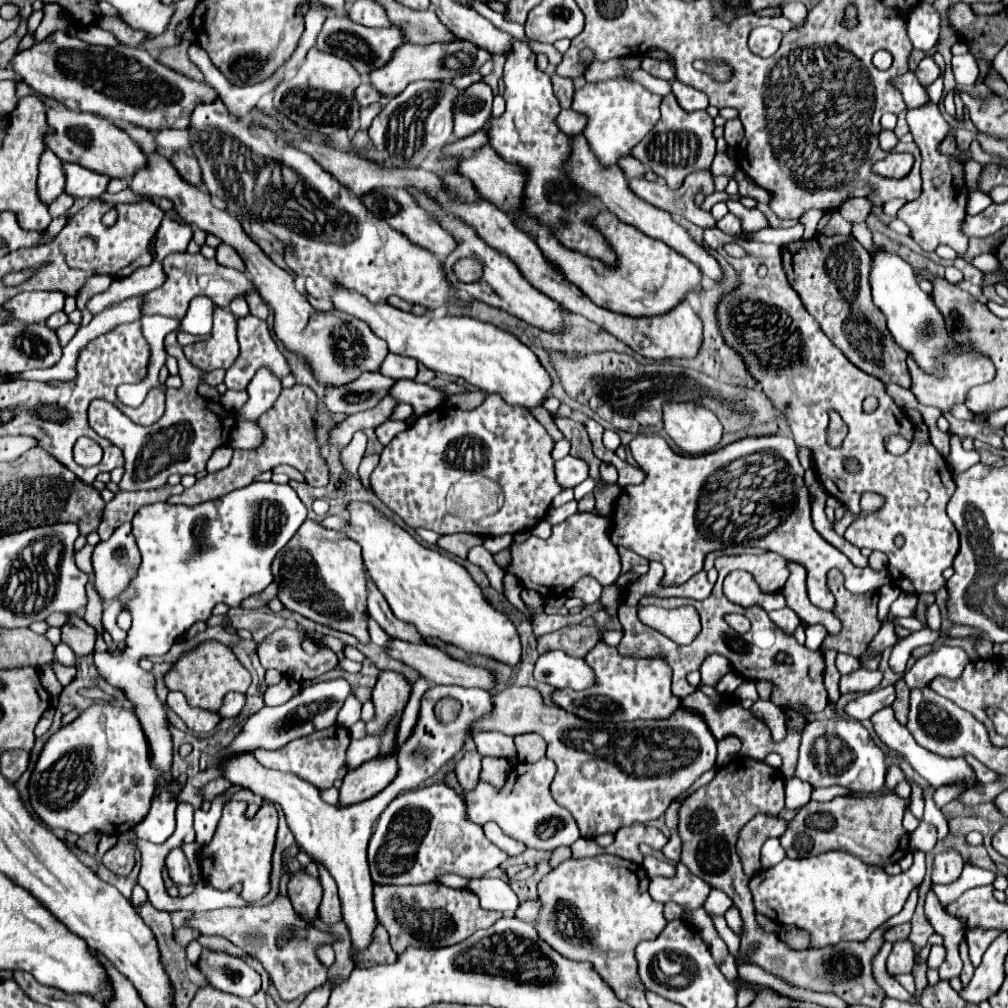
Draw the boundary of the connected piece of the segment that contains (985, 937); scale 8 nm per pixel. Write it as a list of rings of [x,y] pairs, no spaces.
[[[966,929],[966,941],[970,947],[970,961],[974,967],[980,965],[980,949],[988,949],[988,945],[1002,935],[1002,931],[994,931],[994,929]]]

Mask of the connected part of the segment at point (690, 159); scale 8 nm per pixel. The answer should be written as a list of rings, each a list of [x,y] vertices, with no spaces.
[[[668,95],[662,99],[660,105],[660,121],[654,125],[654,129],[634,147],[632,155],[652,169],[658,177],[666,181],[670,189],[680,189],[684,183],[684,177],[696,169],[708,169],[714,155],[716,155],[716,137],[714,137],[714,121],[706,111],[684,111],[674,95]]]

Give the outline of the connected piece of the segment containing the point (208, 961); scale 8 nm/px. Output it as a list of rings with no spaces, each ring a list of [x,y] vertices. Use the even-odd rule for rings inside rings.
[[[204,951],[198,967],[204,973],[204,979],[224,993],[250,999],[260,991],[260,975],[238,957]]]

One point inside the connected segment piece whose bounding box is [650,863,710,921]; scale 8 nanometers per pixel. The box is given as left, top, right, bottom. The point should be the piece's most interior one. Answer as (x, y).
(686, 889)

